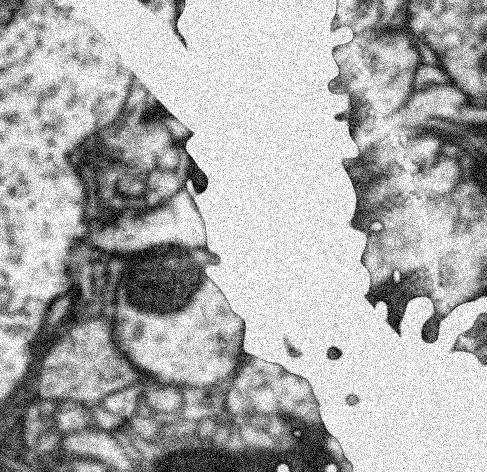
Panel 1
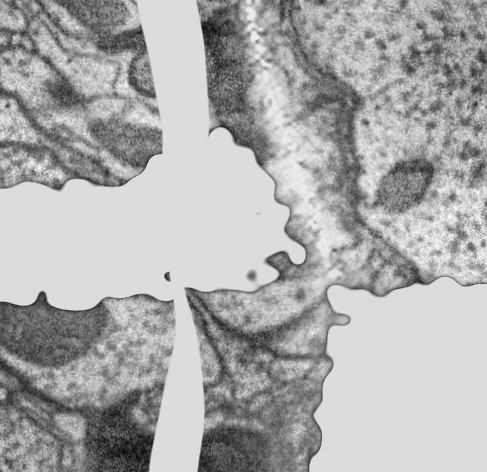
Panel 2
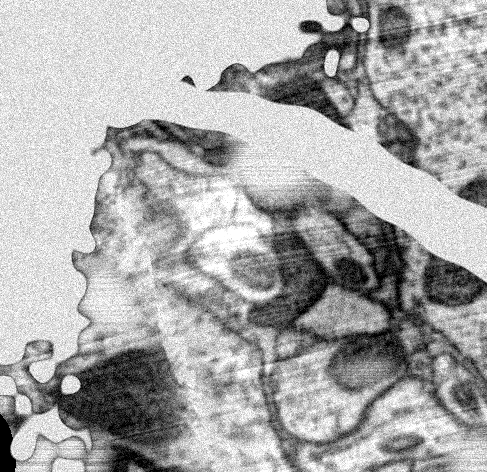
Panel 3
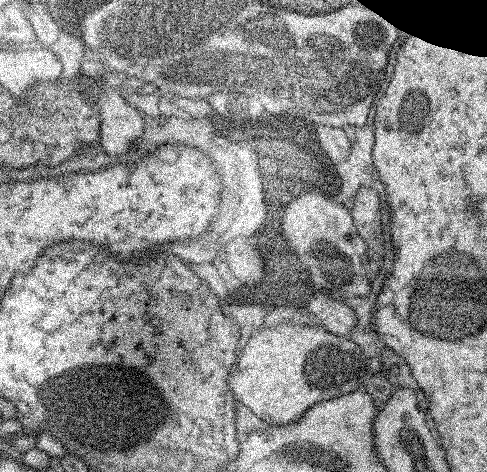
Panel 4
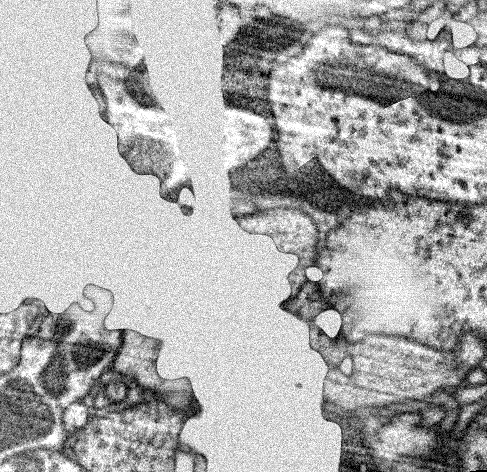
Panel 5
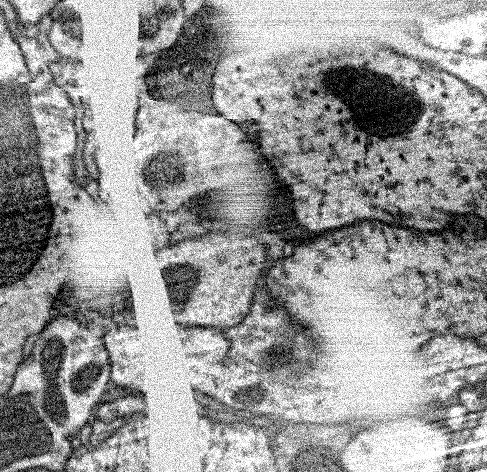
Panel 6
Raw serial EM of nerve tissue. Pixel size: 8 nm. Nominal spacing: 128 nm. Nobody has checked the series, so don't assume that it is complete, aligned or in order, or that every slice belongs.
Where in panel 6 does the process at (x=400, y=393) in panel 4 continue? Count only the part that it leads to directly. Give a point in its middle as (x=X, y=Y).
(x=56, y=391)

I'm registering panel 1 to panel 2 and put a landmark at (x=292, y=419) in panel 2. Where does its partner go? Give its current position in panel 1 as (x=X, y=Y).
(x=159, y=444)

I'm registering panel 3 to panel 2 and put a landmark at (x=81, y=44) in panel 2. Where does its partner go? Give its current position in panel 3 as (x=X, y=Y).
(x=193, y=163)

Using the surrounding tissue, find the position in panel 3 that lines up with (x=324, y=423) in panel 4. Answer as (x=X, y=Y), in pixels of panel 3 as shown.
(x=367, y=415)

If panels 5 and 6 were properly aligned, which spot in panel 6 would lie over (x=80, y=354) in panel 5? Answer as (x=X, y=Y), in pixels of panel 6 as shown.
(x=69, y=376)

